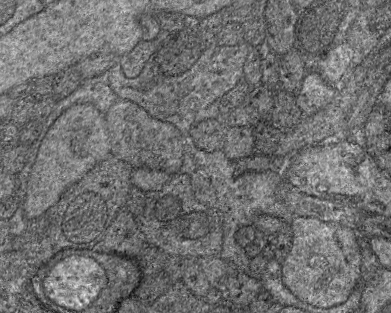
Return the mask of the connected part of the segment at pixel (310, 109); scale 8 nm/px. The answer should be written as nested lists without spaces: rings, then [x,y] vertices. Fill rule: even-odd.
[[[308,72],[295,95],[296,104],[304,116],[311,116],[331,103],[336,93],[337,86],[329,84],[319,72]]]

